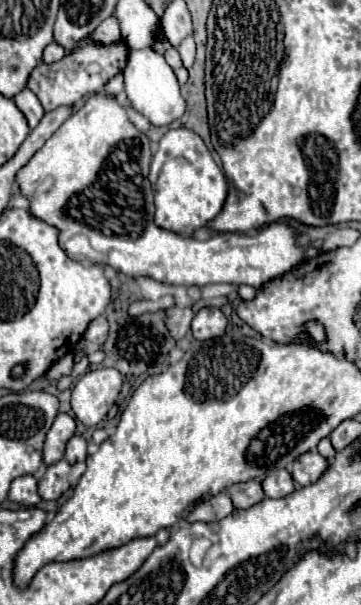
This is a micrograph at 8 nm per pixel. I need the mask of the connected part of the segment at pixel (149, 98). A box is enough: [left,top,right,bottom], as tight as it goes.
[124,47,186,127]

